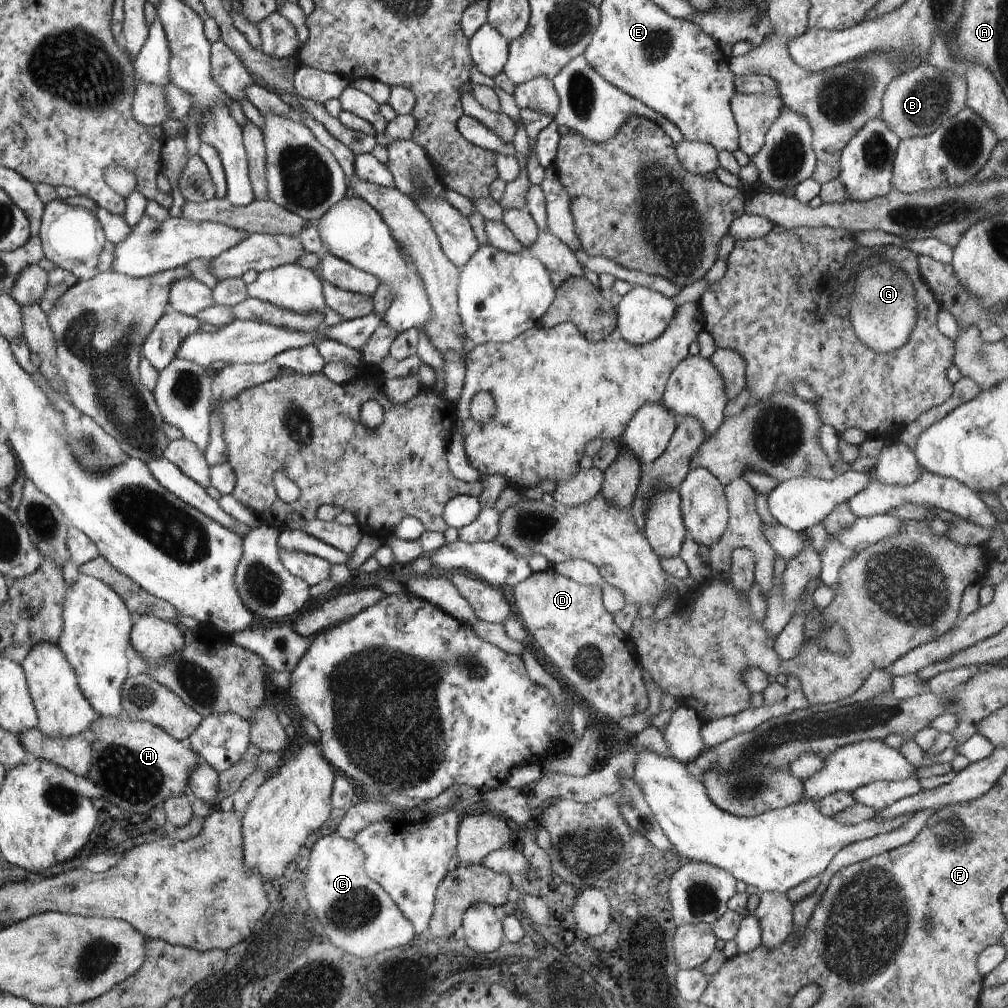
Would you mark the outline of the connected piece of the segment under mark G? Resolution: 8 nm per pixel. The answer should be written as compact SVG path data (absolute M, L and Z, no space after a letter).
M881 263L859 270L859 275L854 282L850 322L856 336L866 346L880 354L904 346L917 317L914 287L907 274L893 265Z

